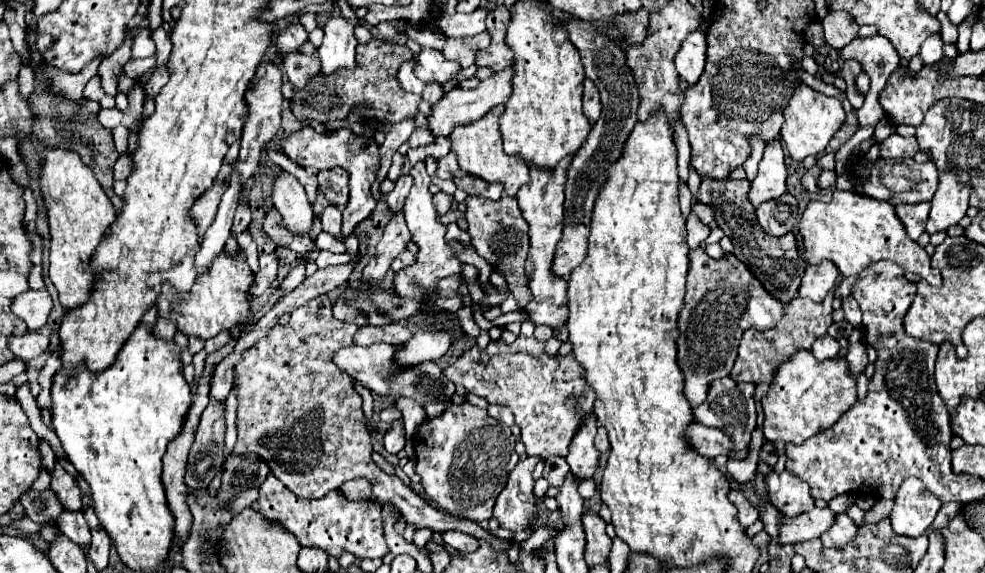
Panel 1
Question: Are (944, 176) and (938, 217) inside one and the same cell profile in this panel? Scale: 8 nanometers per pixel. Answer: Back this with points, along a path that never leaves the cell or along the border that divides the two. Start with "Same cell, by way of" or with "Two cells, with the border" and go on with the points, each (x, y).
Same cell, by way of (942, 197)

